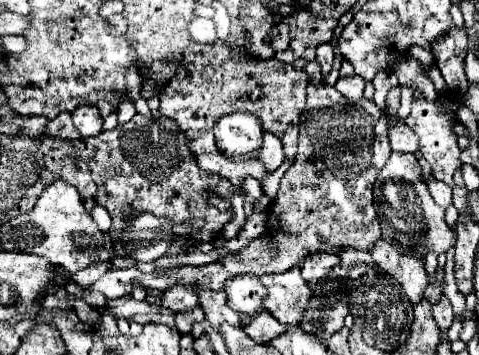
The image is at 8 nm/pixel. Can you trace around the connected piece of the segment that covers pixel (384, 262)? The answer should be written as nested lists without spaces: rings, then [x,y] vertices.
[[[384,240],[374,244],[372,256],[376,266],[380,266],[386,274],[390,274],[402,284],[412,304],[418,304],[422,300],[424,290],[428,286],[428,274],[424,270],[422,260],[400,254],[390,242],[384,242]]]

